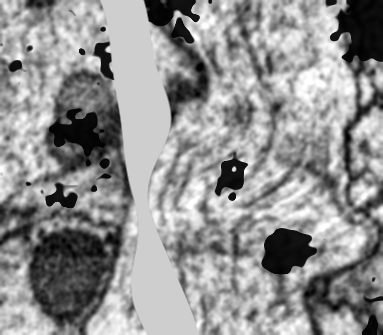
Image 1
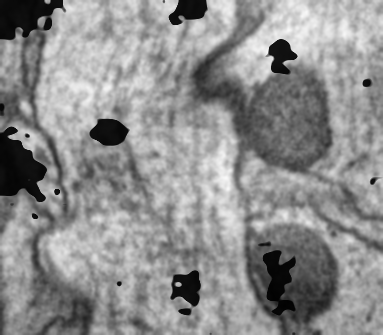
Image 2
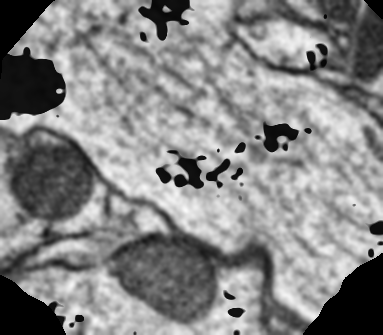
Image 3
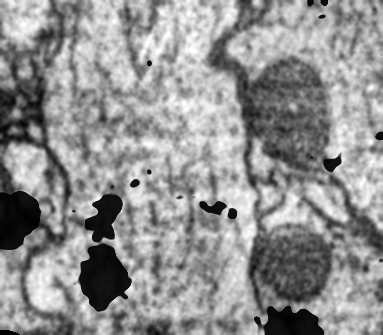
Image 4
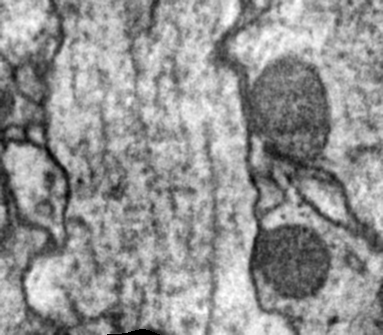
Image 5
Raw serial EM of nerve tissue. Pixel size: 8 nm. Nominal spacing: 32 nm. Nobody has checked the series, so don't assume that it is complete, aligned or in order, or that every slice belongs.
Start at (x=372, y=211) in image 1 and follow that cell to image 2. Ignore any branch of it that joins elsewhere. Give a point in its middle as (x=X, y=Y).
(x=29, y=303)

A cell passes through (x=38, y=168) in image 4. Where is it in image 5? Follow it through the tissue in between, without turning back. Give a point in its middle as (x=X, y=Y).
(x=40, y=188)

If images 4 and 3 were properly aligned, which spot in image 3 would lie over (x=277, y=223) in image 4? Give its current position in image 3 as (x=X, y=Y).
(x=94, y=196)

